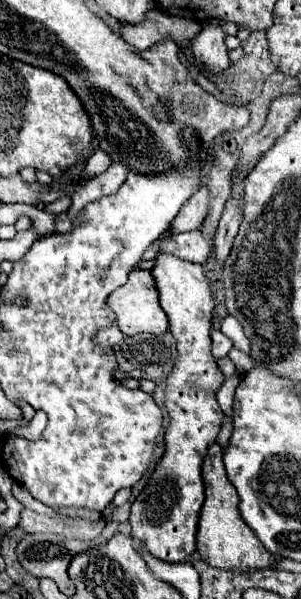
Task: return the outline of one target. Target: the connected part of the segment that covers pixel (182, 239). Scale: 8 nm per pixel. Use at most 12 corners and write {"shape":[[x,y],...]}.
{"shape":[[200,231],[160,241],[160,253],[204,265],[210,245]]}

